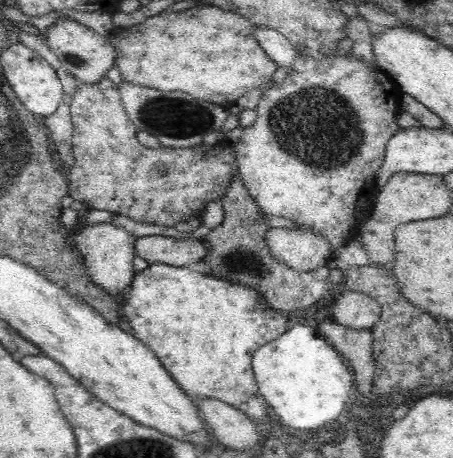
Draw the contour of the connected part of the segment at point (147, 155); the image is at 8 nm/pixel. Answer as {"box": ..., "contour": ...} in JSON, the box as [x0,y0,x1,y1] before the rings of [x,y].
{"box":[68,76,238,227],"contour":[[[105,76],[99,83],[95,83],[95,85],[87,85],[86,83],[82,83],[79,91],[76,92],[72,102],[70,103],[70,114],[73,122],[73,154],[75,159],[75,165],[71,166],[71,171],[68,175],[68,193],[73,196],[77,201],[89,203],[93,210],[105,210],[111,212],[113,215],[127,215],[140,223],[151,223],[151,224],[161,224],[167,227],[173,227],[175,223],[182,223],[189,220],[191,217],[203,218],[205,214],[205,210],[207,209],[207,205],[211,203],[211,201],[221,201],[223,195],[227,193],[229,187],[232,185],[232,176],[238,173],[238,169],[236,167],[235,160],[235,151],[234,144],[229,142],[227,139],[219,142],[215,145],[204,145],[199,144],[189,148],[177,148],[177,147],[157,147],[157,149],[151,150],[150,148],[141,146],[139,143],[137,132],[137,126],[130,120],[128,113],[125,111],[121,94],[120,94],[120,86],[113,83],[113,81],[109,80],[107,76]]]}

